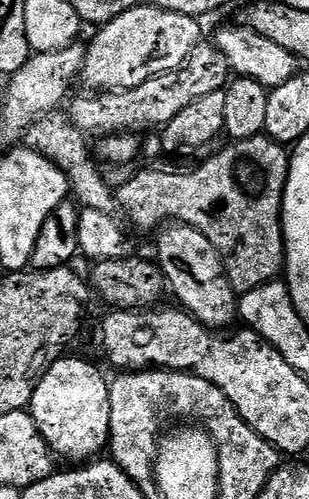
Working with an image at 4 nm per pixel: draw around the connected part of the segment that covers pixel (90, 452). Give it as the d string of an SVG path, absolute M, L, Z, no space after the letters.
M71 354L55 360L36 388L30 411L48 443L59 455L61 452L76 460L72 462L91 461L108 448L110 380L88 360L79 360Z

